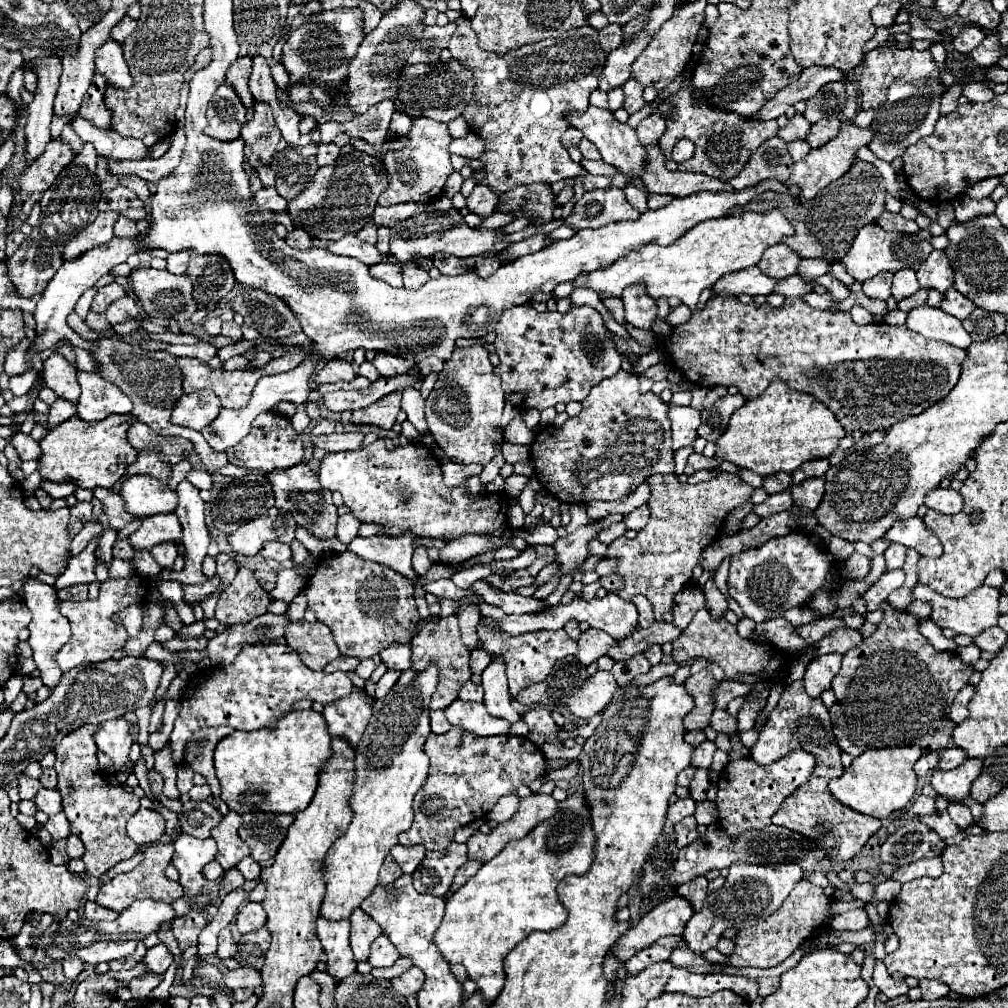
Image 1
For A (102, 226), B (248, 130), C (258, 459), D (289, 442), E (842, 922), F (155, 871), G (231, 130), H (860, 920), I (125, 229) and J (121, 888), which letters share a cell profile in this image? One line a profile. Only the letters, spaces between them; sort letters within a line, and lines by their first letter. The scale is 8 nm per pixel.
A
B
C D
E H
F J
G
I

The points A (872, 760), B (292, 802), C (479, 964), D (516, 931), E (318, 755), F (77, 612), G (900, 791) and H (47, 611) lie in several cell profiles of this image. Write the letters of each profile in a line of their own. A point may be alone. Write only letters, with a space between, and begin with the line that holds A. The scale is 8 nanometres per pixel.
A G
B E
C D
F
H

